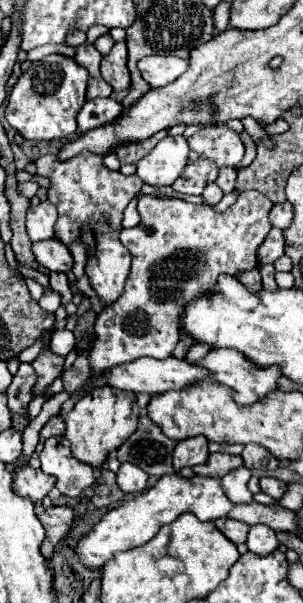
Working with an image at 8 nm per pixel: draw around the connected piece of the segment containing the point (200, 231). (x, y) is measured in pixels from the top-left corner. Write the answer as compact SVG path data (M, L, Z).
M244 191L238 195L236 203L226 211L218 213L210 205L194 205L182 199L156 199L152 195L144 195L138 199L138 215L140 223L132 229L120 231L122 245L130 251L132 269L126 279L124 295L110 307L104 307L96 319L96 345L92 347L88 359L96 373L110 369L120 363L128 363L138 357L154 357L166 359L172 355L178 337L180 337L180 315L184 315L184 307L196 299L196 295L208 295L212 287L216 287L216 279L220 273L238 277L238 273L252 271L258 267L256 251L260 243L266 239L272 229L268 221L268 211L274 207L272 201L264 199L260 191Z

